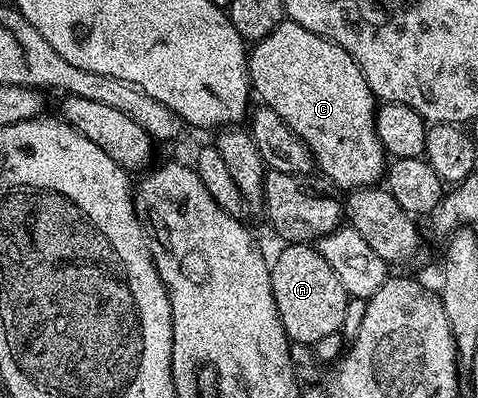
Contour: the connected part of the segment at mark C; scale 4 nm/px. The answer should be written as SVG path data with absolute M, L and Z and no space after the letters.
M284 19L268 36L254 41L247 58L247 73L251 76L254 95L258 99L260 96L259 100L276 111L289 130L307 144L318 171L323 171L336 184L336 189L370 188L384 179L389 157L381 146L381 138L377 138L377 101L369 82L365 82L365 74L361 74L357 62L341 46Z

